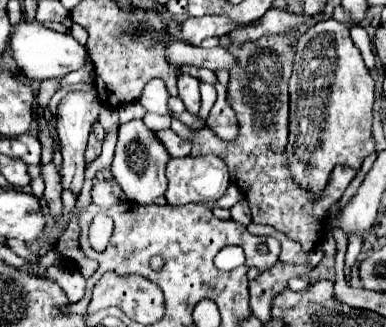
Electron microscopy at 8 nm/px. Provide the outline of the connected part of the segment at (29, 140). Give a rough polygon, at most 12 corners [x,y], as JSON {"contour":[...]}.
{"contour":[[35,134],[17,136],[17,156],[27,164],[41,162]]}

